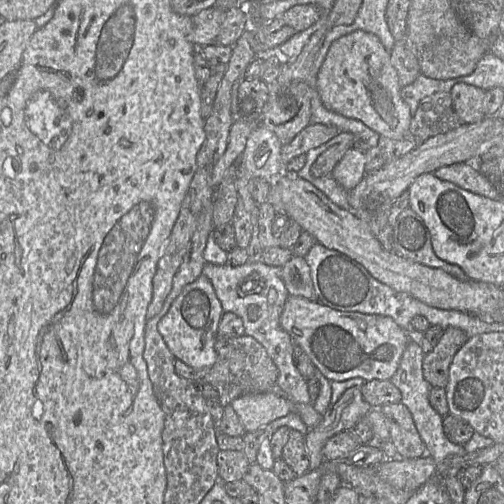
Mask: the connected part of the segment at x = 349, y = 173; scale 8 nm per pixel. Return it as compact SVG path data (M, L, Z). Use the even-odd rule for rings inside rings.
M350 147L331 175L346 191L354 189L365 176L365 153Z

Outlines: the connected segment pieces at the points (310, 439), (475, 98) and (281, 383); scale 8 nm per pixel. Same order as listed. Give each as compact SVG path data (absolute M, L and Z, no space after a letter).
M360 377L351 378L343 382L331 381L331 401L327 410L322 414L322 421L315 428L311 428L305 435L309 453L309 471L317 469L324 461L322 450L327 440L341 431L351 430L371 409L371 406L364 400L361 393L360 387L365 382Z
M456 83L451 89L455 112L463 124L477 123L486 117L483 101L486 91L467 83Z
M262 261L247 262L239 266L205 263L202 275L211 281L223 311L239 316L245 334L256 339L266 349L279 371L276 386L287 394L287 400L292 404L310 404L307 380L303 378L294 363L295 344L280 325L280 316L289 295L281 278L280 268Z

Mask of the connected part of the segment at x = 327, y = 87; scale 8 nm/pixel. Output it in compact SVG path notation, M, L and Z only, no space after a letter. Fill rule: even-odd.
M356 30L335 40L330 45L325 60L317 73L315 88L323 105L328 110L362 121L379 136L398 140L409 129L410 108L401 96L397 71L391 64L390 53L380 39L372 33Z

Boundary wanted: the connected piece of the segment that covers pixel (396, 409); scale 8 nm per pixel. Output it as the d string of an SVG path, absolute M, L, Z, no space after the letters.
M401 402L389 403L378 409L389 421L390 441L398 457L415 459L426 453L411 413L404 404Z

